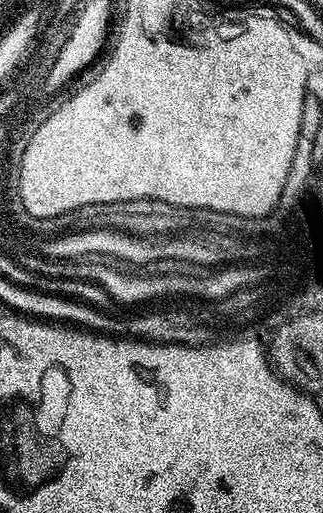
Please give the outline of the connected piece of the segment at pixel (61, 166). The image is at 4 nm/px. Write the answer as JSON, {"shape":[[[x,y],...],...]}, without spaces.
{"shape":[[[232,17],[226,19],[202,19],[194,27],[182,28],[174,23],[174,35],[146,35],[142,43],[134,43],[130,35],[130,22],[121,20],[118,31],[118,44],[110,55],[110,60],[98,71],[91,83],[86,83],[71,99],[66,99],[50,116],[43,118],[36,133],[28,142],[20,160],[20,197],[24,207],[32,217],[55,219],[60,213],[80,209],[80,205],[96,205],[112,201],[136,201],[155,199],[168,201],[168,205],[199,207],[222,215],[239,215],[239,220],[258,221],[268,216],[280,201],[284,181],[288,181],[290,155],[296,153],[296,141],[300,137],[300,113],[304,113],[304,97],[307,94],[307,72],[290,49],[286,49],[286,31],[278,31],[281,23],[238,23],[238,39],[232,33]]]}

